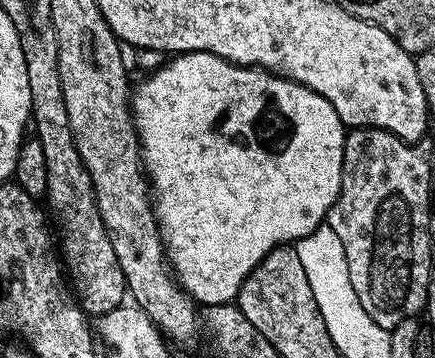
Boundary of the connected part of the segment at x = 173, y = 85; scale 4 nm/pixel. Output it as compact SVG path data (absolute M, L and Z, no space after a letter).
M191 50L188 54L171 57L145 77L146 79L139 86L137 83L132 90L134 126L138 129L138 140L142 144L144 169L152 187L152 201L156 207L158 225L162 228L162 240L166 244L170 265L182 286L193 295L194 301L203 307L233 303L246 277L257 268L260 260L264 260L264 256L268 256L268 252L272 252L277 246L299 242L327 221L342 187L344 144L348 127L330 101L315 90L310 90L278 72L256 66L240 66L236 62L203 50Z

